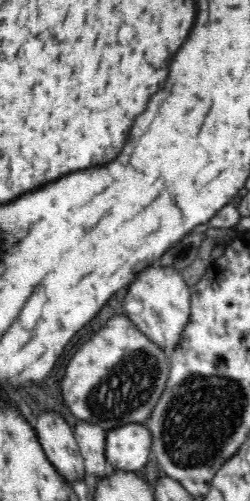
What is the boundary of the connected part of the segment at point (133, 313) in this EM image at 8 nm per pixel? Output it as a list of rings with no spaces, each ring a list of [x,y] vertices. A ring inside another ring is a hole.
[[[152,268],[137,272],[135,279],[123,291],[123,309],[140,331],[158,343],[158,347],[170,355],[173,348],[182,340],[182,332],[189,324],[190,289],[181,272],[174,268]]]

